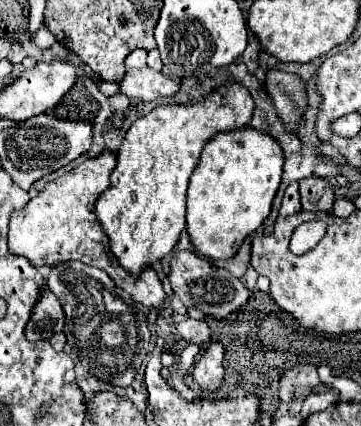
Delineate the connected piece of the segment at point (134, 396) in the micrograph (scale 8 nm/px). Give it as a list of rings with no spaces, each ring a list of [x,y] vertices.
[[[142,371],[136,373],[136,377],[134,377],[134,381],[132,381],[130,387],[124,389],[124,387],[114,387],[114,385],[112,385],[112,391],[114,391],[114,393],[120,393],[120,395],[124,395],[124,397],[128,397],[128,399],[132,399],[136,407],[142,407],[142,409],[144,409],[146,389],[144,389],[144,381],[142,381]]]

